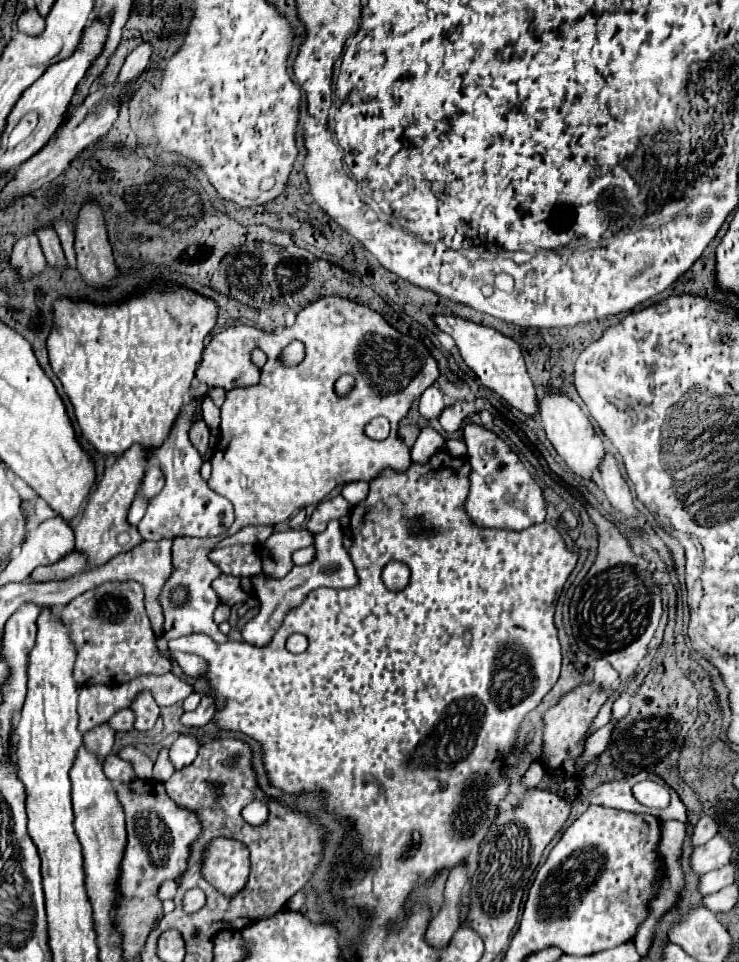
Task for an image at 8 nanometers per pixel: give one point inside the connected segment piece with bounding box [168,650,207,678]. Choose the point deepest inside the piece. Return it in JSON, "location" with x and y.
{"location":[194,666]}

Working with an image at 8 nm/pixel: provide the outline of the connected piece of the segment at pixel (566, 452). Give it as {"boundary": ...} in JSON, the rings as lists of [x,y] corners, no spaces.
{"boundary":[[[544,392],[540,396],[540,420],[544,422],[544,432],[548,440],[552,442],[558,456],[566,462],[568,470],[574,472],[580,480],[592,482],[594,472],[600,470],[600,464],[604,458],[604,444],[600,436],[594,432],[586,414],[580,410],[580,406],[562,394]]]}

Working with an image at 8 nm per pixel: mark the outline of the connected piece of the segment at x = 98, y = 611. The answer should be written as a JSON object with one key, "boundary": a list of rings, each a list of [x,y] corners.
{"boundary":[[[104,582],[70,600],[60,610],[60,622],[70,630],[70,640],[76,644],[74,680],[78,686],[118,686],[138,676],[172,672],[172,660],[156,646],[156,636],[144,610],[144,590],[140,584]]]}

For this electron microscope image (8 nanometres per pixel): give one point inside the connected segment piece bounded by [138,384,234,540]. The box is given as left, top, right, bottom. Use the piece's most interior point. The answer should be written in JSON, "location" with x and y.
{"location":[185,506]}

